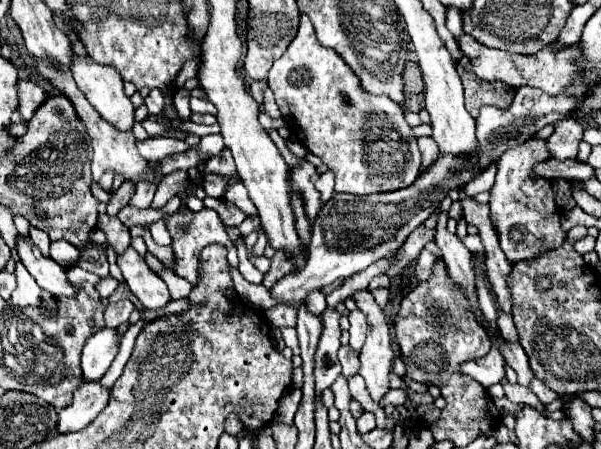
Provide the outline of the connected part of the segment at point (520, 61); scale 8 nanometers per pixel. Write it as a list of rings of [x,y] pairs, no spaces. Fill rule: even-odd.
[[[463,35],[459,39],[461,51],[471,59],[475,75],[483,81],[503,81],[513,89],[519,89],[523,85],[537,87],[545,93],[561,93],[561,89],[567,89],[571,81],[575,81],[575,61],[579,61],[579,45],[571,45],[567,49],[559,49],[553,53],[553,45],[547,45],[547,49],[541,49],[535,55],[517,55],[507,51],[497,51],[491,47],[485,47],[477,43],[471,35]]]

